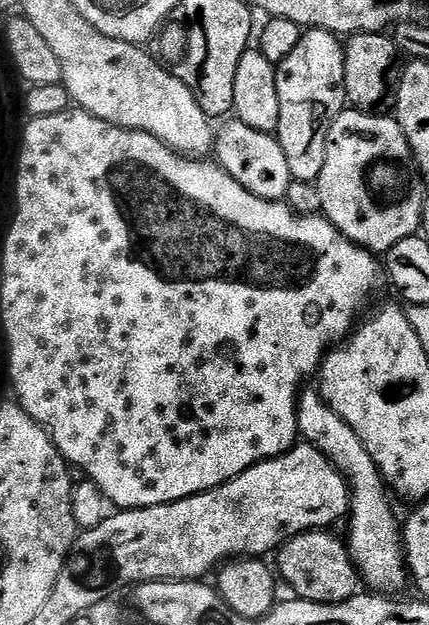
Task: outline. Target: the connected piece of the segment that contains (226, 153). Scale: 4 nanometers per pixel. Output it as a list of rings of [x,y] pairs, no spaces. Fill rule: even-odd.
[[[235,119],[221,120],[214,129],[214,160],[246,191],[262,199],[284,201],[287,189],[294,180],[290,171],[290,162],[282,152],[280,141],[273,134],[260,131]]]

